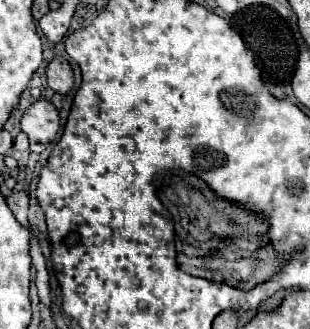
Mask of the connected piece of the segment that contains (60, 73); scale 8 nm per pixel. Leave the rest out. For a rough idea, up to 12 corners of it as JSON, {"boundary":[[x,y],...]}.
{"boundary":[[55,56],[45,70],[49,88],[67,94],[73,86],[69,62]]}

